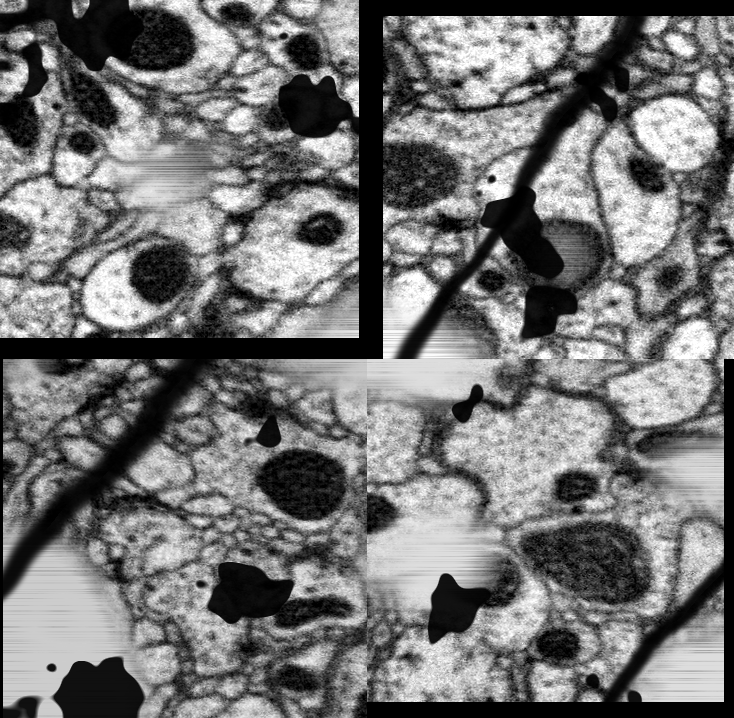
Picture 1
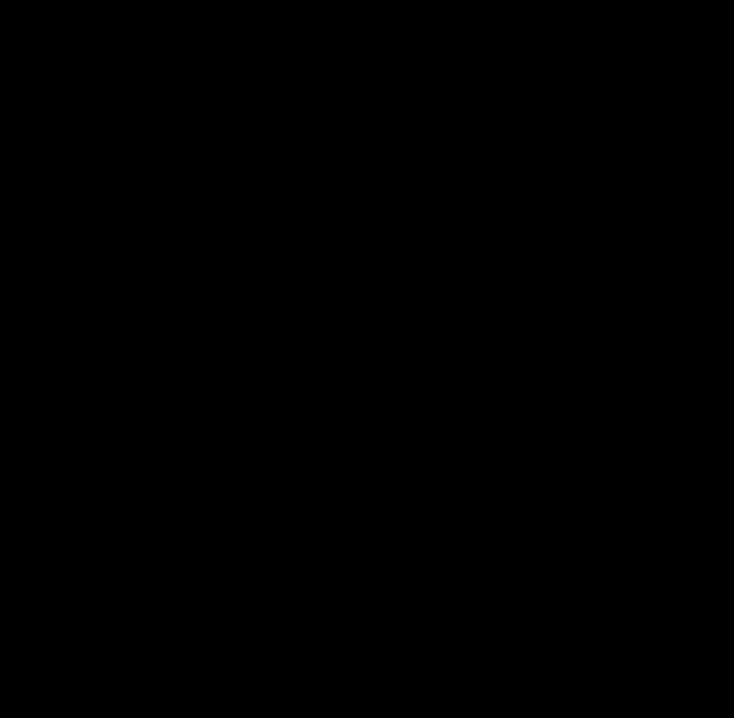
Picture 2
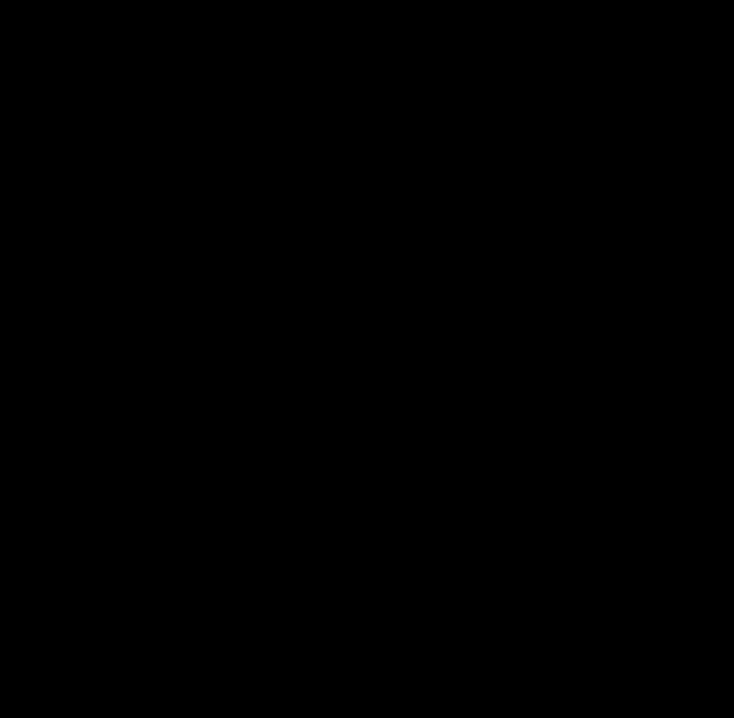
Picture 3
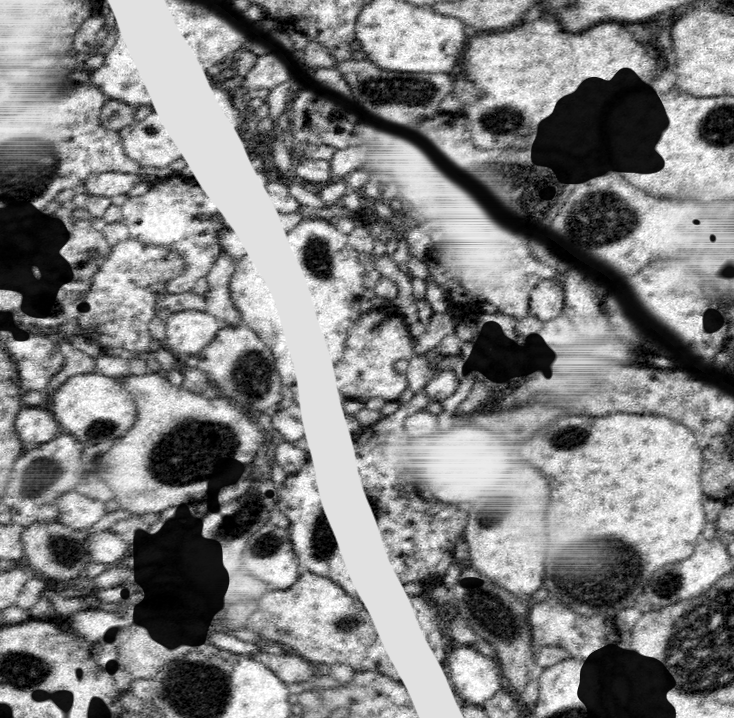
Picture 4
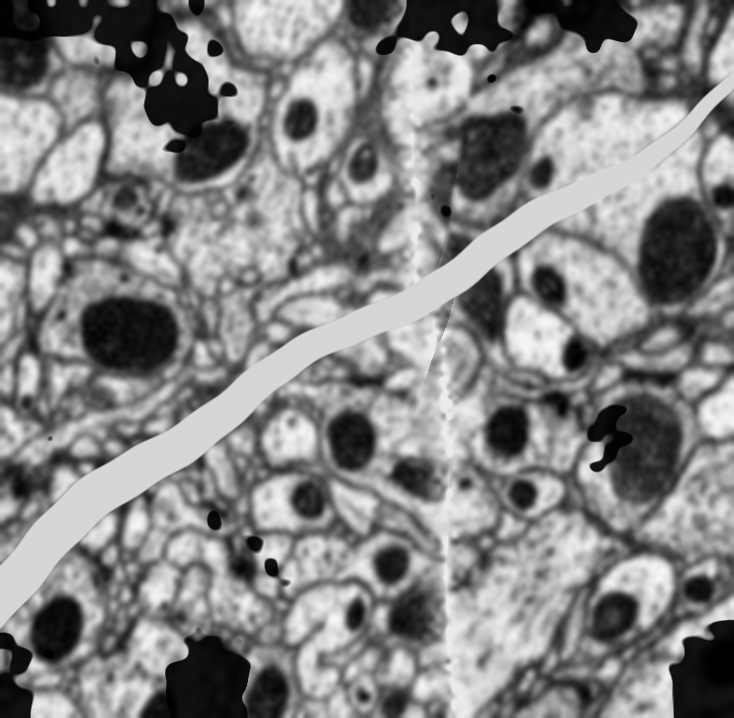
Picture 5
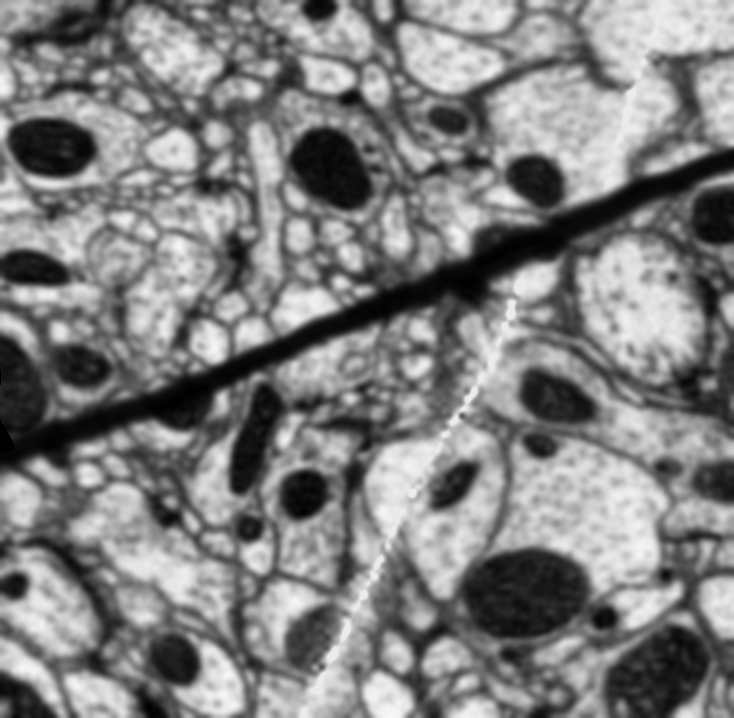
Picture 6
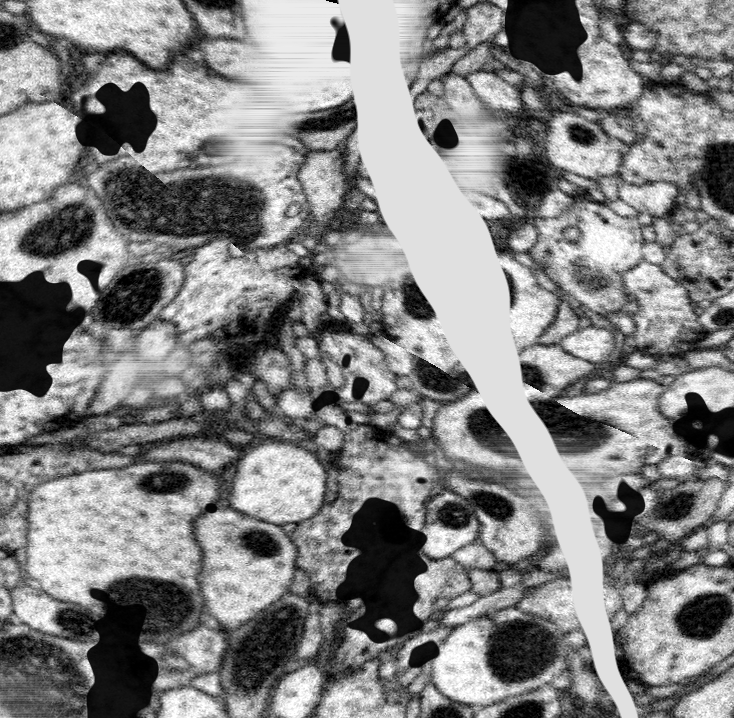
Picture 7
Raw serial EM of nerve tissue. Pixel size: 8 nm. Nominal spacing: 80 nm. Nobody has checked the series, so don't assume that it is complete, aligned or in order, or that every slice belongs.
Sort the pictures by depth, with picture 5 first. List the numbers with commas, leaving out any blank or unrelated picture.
5, 6, 1, 4, 7

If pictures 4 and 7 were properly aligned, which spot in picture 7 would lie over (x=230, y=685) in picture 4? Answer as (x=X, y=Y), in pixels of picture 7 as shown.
(x=490, y=644)

